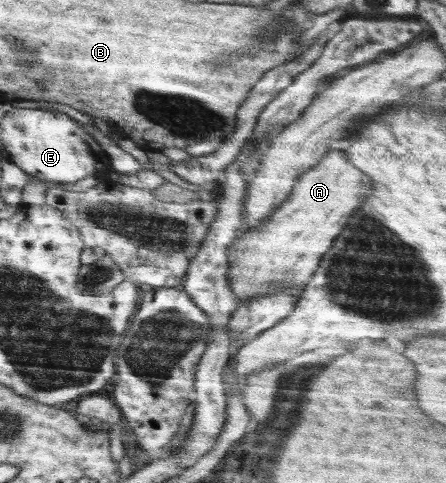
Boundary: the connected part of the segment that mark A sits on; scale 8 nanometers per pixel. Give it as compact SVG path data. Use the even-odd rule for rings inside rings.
M335 149L327 152L316 166L297 180L291 197L279 208L275 208L275 212L271 212L271 216L260 225L259 229L245 231L229 246L227 279L231 283L231 291L241 300L247 300L253 296L276 296L295 282L307 283L317 270L321 257L333 246L333 241L343 233L349 216L363 205L367 196L371 196L371 192L373 192L373 184L363 172L359 171L359 168L347 160L345 152Z

